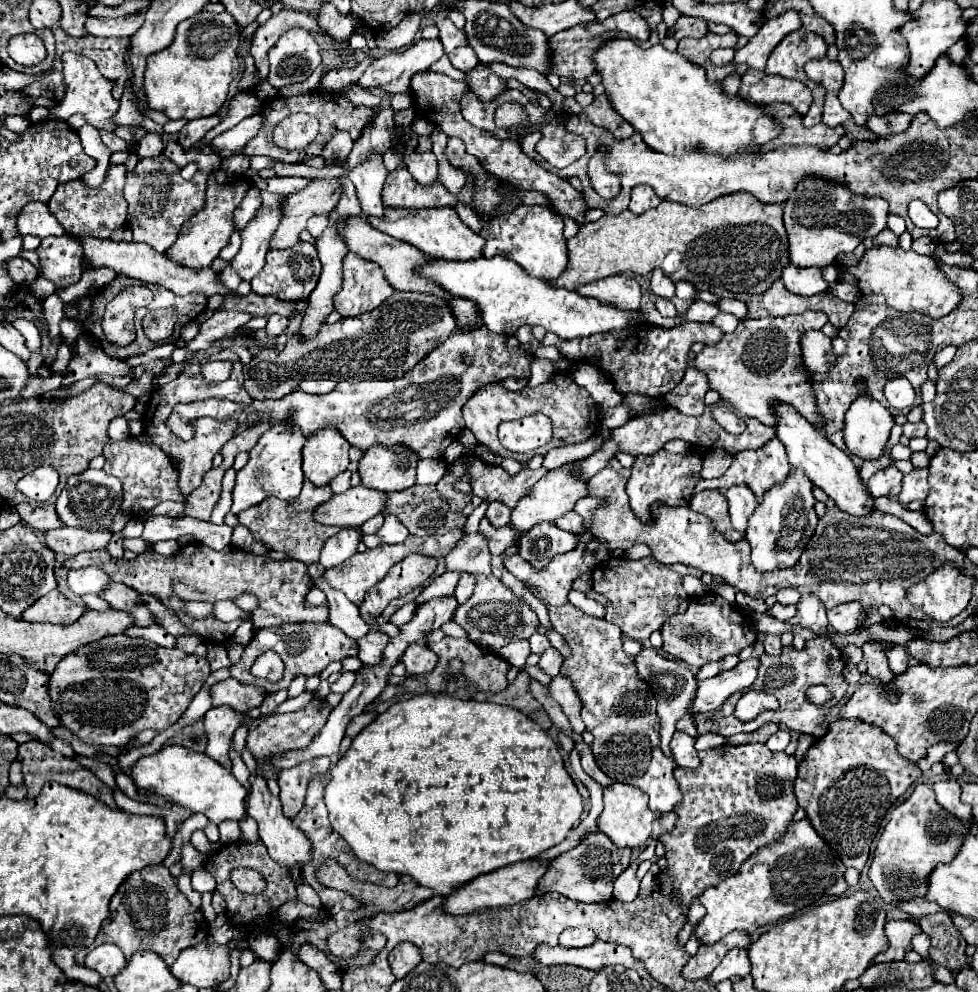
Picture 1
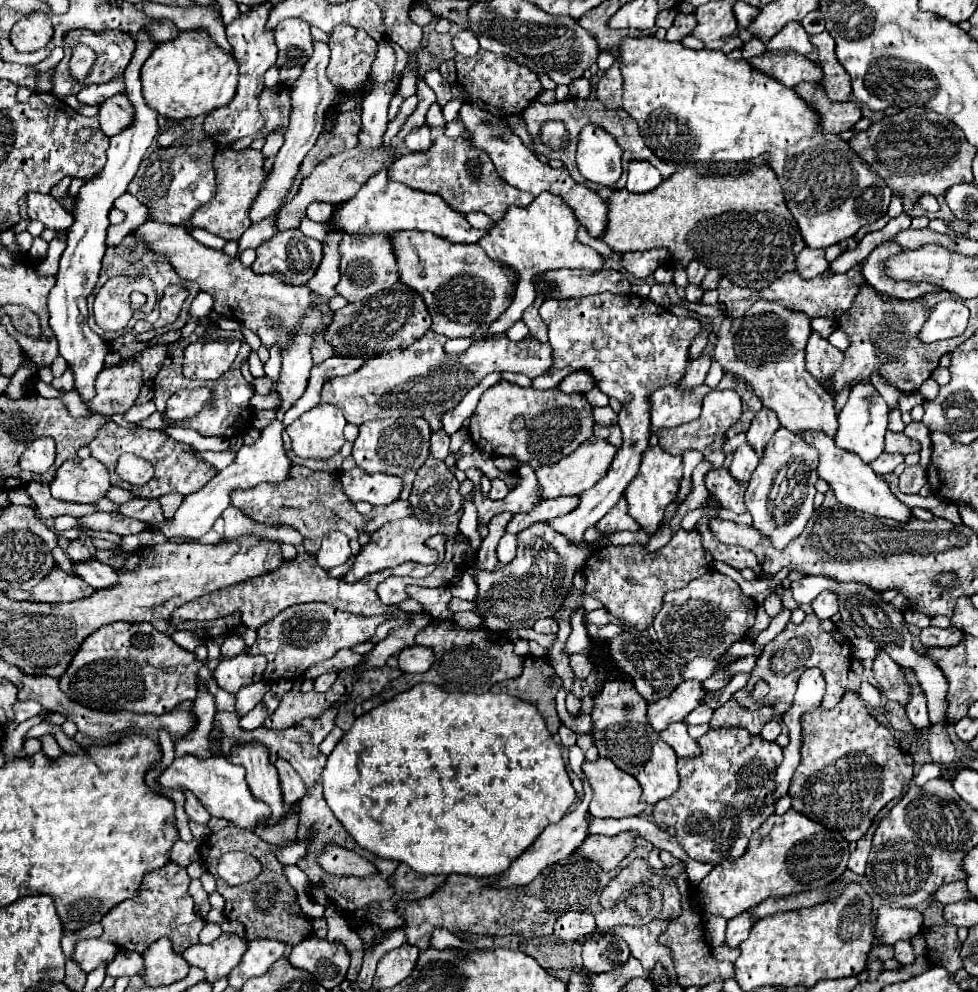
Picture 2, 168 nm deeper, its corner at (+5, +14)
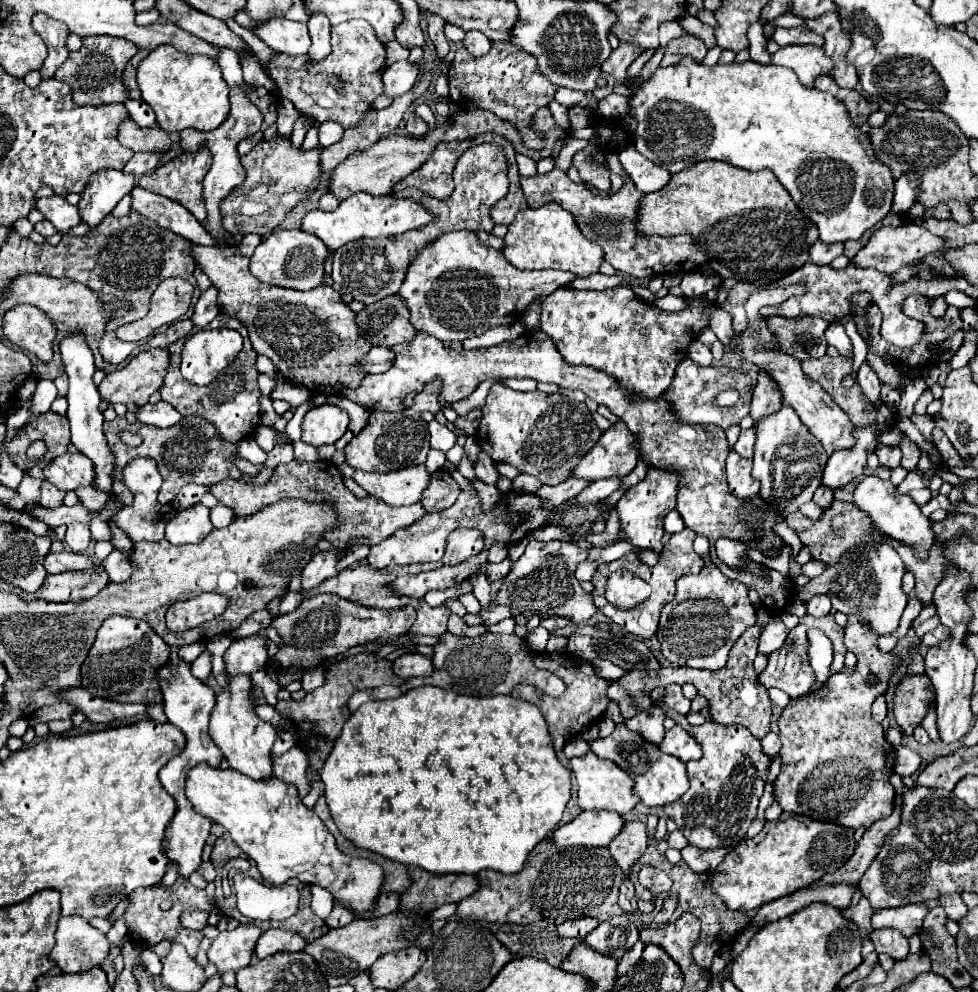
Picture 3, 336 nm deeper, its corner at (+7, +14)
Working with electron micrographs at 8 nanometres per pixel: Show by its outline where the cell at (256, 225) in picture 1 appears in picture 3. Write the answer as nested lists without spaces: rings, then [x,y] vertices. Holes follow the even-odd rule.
[[[310,14],[308,30],[312,36],[312,46],[308,56],[312,62],[322,60],[330,52],[330,20],[326,14]]]

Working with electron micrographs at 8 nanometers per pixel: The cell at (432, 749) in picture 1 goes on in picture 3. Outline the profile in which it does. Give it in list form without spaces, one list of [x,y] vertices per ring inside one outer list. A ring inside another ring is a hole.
[[[436,686],[414,688],[394,700],[372,700],[360,706],[344,724],[342,734],[336,738],[330,756],[324,762],[320,778],[326,786],[326,802],[332,814],[334,824],[340,834],[348,838],[354,846],[382,854],[400,864],[412,864],[432,872],[432,874],[476,874],[481,870],[498,870],[504,874],[520,872],[532,848],[548,836],[562,820],[564,808],[570,800],[570,770],[566,770],[552,748],[546,720],[540,710],[524,700],[512,696],[488,696],[488,698],[470,698],[458,696],[450,690]]]

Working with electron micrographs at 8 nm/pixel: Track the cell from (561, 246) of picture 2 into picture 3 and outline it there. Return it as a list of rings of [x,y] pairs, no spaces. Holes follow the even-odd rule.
[[[550,202],[544,208],[540,206],[540,208],[520,210],[520,214],[508,226],[508,234],[504,242],[506,242],[506,248],[504,248],[506,260],[522,270],[554,268],[554,270],[572,272],[584,278],[584,276],[600,272],[600,264],[604,260],[604,252],[600,250],[600,246],[596,246],[594,242],[588,242],[580,234],[572,214],[562,210],[562,206],[556,206],[554,202]]]

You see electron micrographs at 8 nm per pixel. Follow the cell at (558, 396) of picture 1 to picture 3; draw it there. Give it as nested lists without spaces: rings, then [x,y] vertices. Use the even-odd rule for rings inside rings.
[[[494,384],[484,404],[476,442],[494,462],[508,462],[520,472],[536,476],[542,484],[556,486],[572,476],[572,470],[600,436],[602,432],[584,402],[570,400],[558,392],[516,392],[504,384]]]

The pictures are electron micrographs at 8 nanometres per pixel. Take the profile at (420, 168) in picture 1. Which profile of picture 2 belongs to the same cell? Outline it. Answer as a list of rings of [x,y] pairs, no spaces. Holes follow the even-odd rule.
[[[420,126],[420,128],[412,130],[412,132],[404,138],[404,144],[406,144],[408,150],[412,150],[412,152],[426,152],[426,150],[432,146],[430,128],[428,128],[428,126]]]

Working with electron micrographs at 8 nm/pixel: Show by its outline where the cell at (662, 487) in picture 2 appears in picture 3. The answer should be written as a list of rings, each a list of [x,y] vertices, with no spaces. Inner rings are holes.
[[[648,470],[646,478],[632,486],[616,504],[618,510],[618,518],[622,524],[622,532],[626,542],[630,542],[634,546],[634,550],[654,550],[654,552],[662,552],[662,536],[664,536],[664,516],[674,510],[676,506],[676,492],[678,492],[678,482],[676,482],[676,474],[668,472],[668,470]]]

